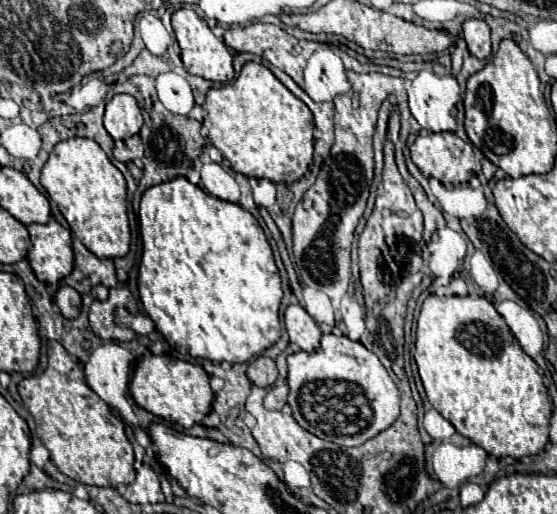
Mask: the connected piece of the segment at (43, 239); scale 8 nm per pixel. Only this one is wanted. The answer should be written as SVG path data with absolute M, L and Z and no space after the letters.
M50 219L44 225L32 223L28 233L32 247L26 259L38 281L44 285L56 285L68 277L74 269L70 231L64 229L56 219Z

